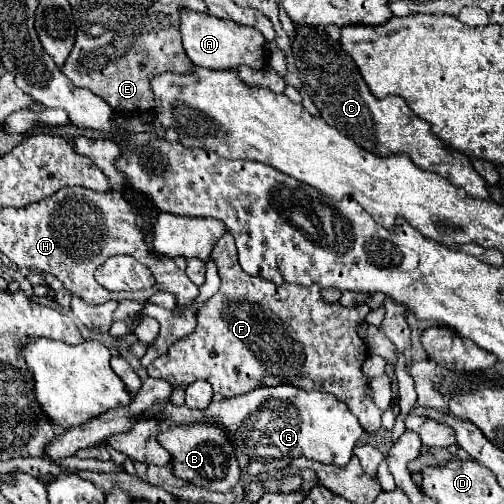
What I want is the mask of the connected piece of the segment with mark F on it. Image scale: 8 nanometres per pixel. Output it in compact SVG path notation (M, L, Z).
M228 232L214 244L212 252L216 254L218 276L222 280L220 290L198 310L198 326L196 330L170 346L170 352L158 356L146 370L152 378L162 378L176 386L188 386L196 380L208 380L214 392L224 398L232 398L260 384L292 384L304 390L320 390L334 394L338 400L348 404L348 408L356 414L360 426L374 434L382 428L382 410L374 404L368 394L368 378L362 372L362 362L368 358L368 346L358 336L358 326L364 322L368 314L368 306L360 304L354 308L346 308L342 304L328 304L320 296L320 288L292 288L292 286L276 286L270 280L260 280L248 276L238 260L236 246L232 244L232 236Z

